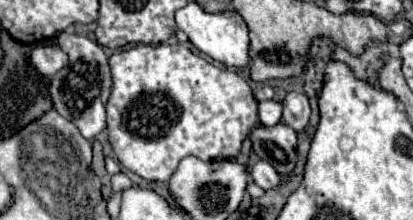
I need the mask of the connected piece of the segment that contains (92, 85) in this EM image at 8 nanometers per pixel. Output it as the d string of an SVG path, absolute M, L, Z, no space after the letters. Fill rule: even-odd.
M65 31L57 35L57 45L69 55L69 63L57 75L51 77L49 91L51 91L53 107L59 111L59 115L71 119L79 127L85 139L93 139L97 133L105 129L105 103L111 91L111 73L109 73L107 55L103 53L101 45L97 45L95 41Z

